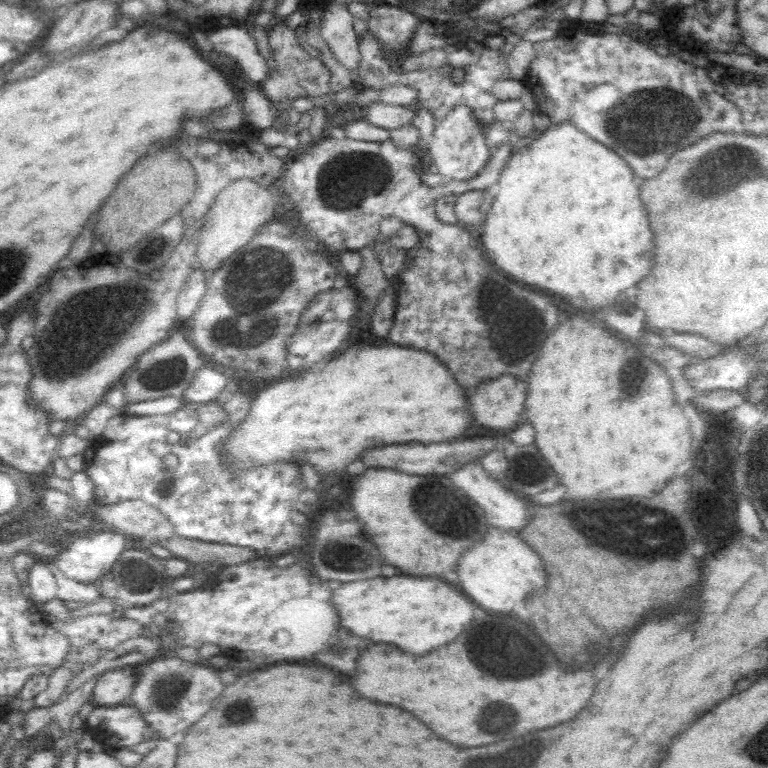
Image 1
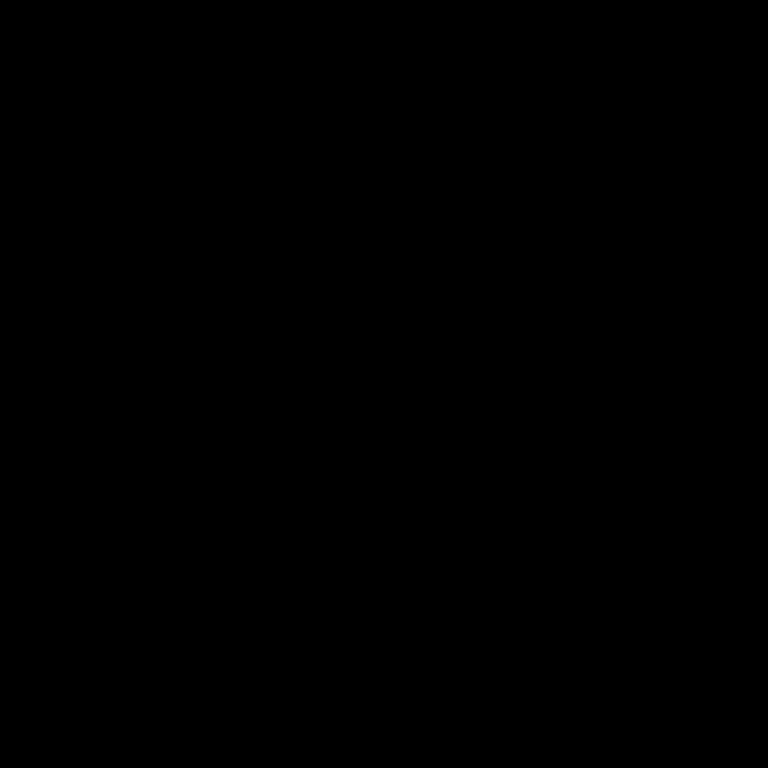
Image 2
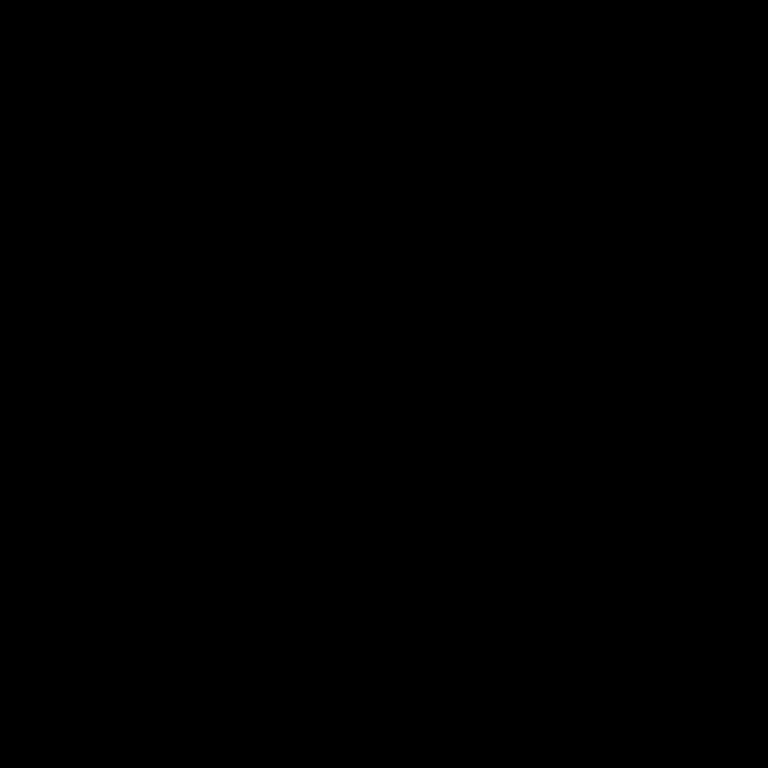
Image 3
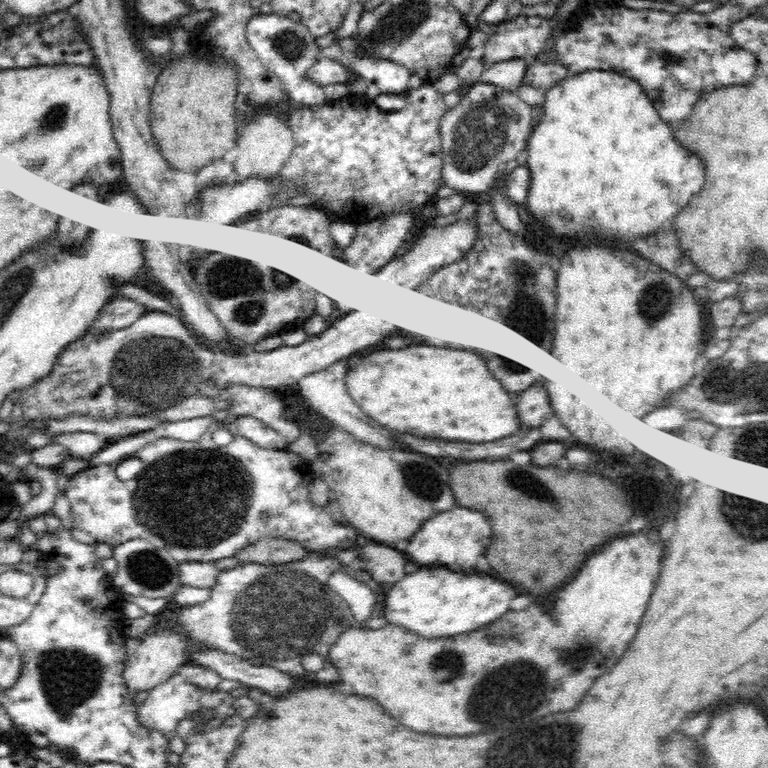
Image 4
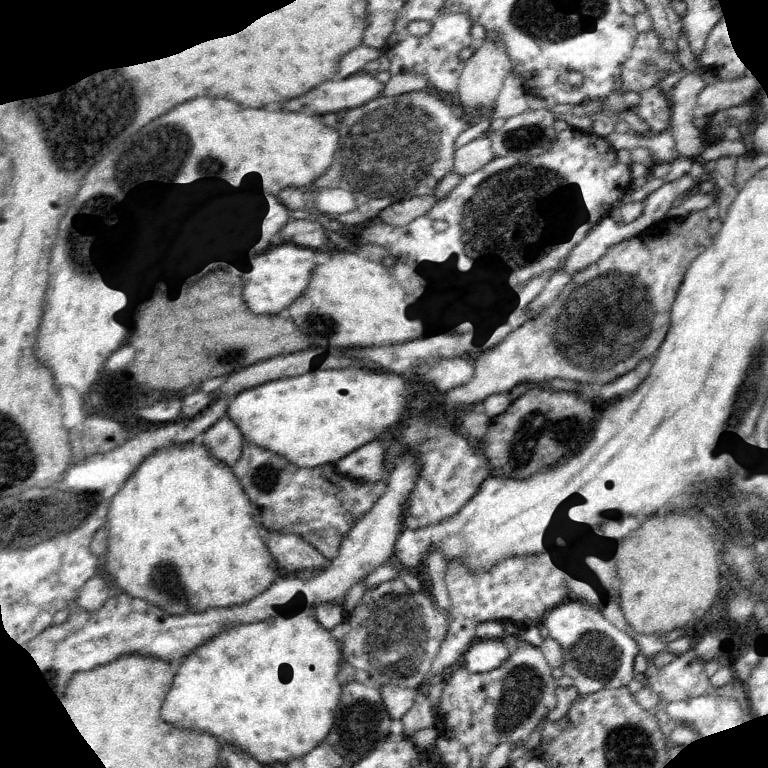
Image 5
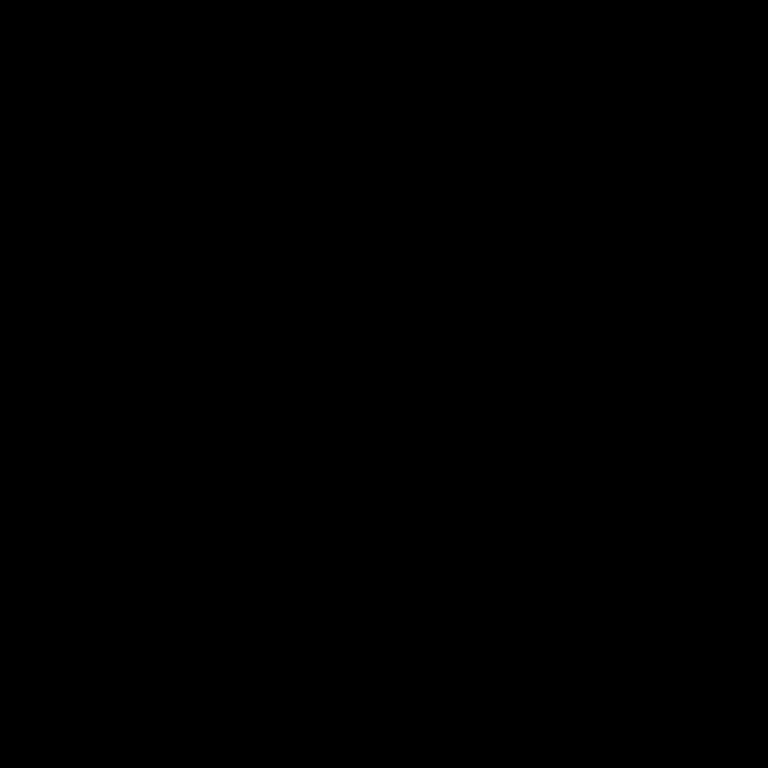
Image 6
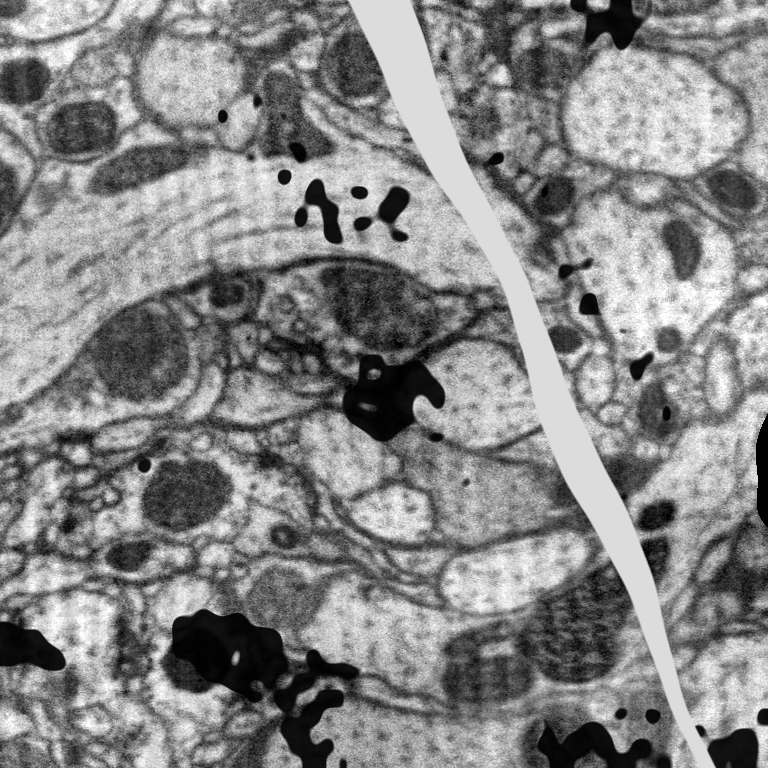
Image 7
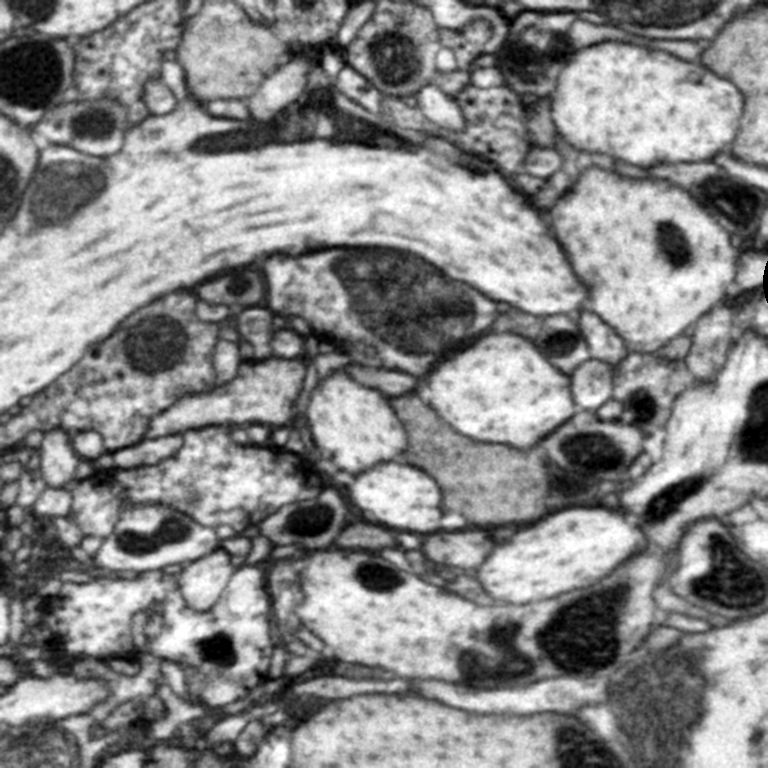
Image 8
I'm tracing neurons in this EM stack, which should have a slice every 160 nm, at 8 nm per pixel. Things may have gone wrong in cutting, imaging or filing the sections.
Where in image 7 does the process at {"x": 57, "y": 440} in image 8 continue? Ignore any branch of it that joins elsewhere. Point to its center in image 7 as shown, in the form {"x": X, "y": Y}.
{"x": 46, "y": 482}

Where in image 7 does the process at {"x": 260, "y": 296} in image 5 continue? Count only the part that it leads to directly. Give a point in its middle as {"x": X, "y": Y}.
{"x": 404, "y": 516}

